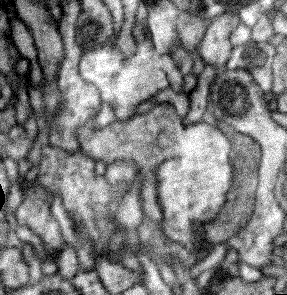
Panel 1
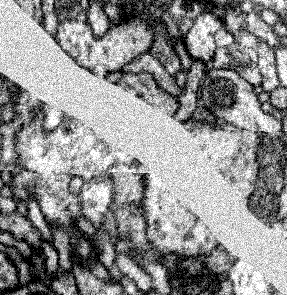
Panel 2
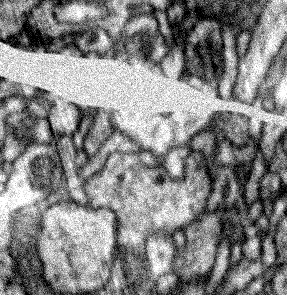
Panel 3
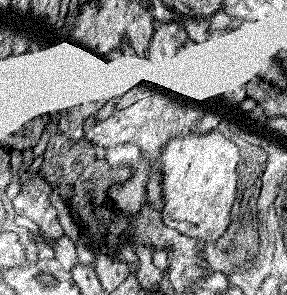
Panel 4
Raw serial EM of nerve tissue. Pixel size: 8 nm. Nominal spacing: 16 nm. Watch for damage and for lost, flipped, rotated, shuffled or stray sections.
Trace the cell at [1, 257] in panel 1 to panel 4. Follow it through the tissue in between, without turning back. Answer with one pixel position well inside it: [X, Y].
[11, 254]

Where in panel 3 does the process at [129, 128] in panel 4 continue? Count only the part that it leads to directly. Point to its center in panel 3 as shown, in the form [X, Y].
[144, 200]

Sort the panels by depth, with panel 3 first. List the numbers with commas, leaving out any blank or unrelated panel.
3, 2, 1, 4

